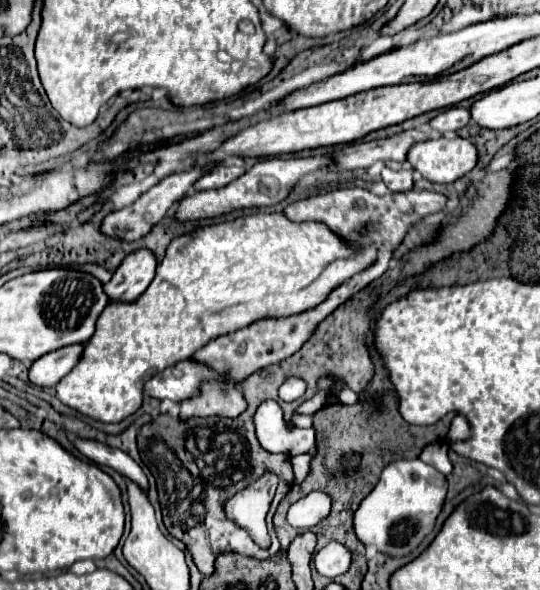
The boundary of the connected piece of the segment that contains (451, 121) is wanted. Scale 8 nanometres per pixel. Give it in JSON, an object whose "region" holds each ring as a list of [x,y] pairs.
{"region":[[[450,107],[430,121],[430,125],[440,133],[458,131],[468,123],[470,123],[470,109],[464,109],[464,107]]]}

